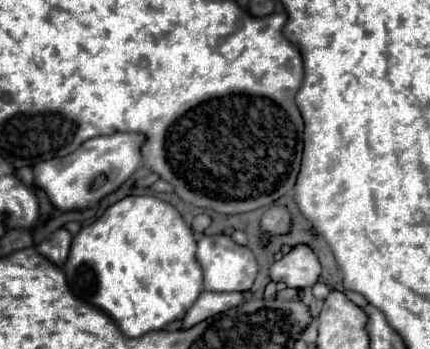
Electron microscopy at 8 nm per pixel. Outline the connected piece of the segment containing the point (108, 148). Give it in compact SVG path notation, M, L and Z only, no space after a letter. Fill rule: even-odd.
M114 133L112 137L94 137L84 141L76 153L68 157L56 157L56 161L42 161L34 171L34 187L42 189L54 209L58 211L74 211L88 209L100 203L106 195L114 193L142 163L142 147L144 137L136 133Z

